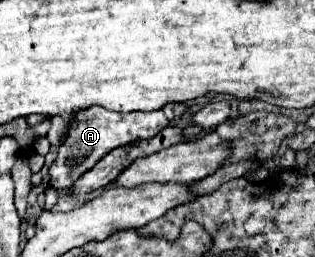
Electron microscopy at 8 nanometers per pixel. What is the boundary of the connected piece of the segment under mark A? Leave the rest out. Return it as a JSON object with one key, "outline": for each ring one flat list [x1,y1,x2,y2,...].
{"outline":[[93,106,93,108,81,110,71,120,71,124,69,124,69,132,67,132,65,142,59,146,57,160,49,166,49,176,51,176,49,184,51,184,51,188,55,188,55,190,69,190,83,172,87,172,97,160,101,160,113,148,131,144,135,140,153,138,167,124,169,124,169,120,165,118,163,110,153,110,153,112,127,112,127,114,109,112,107,108,101,108,101,106]]}

